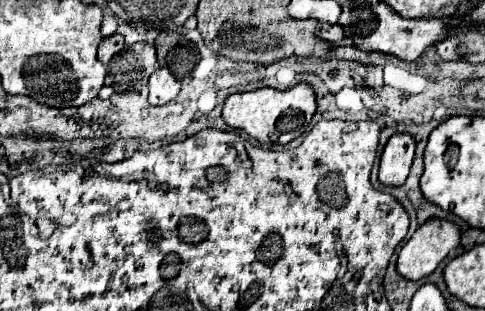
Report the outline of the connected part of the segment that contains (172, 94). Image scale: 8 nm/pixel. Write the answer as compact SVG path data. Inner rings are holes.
M160 68L150 76L148 88L150 88L150 94L148 94L150 104L168 104L178 96L180 82L172 76L168 68Z

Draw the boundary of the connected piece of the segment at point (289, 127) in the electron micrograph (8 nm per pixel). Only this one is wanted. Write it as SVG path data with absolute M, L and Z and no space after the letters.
M298 84L290 90L260 88L254 92L232 94L224 100L222 118L228 126L244 130L248 136L266 144L288 144L294 138L302 136L316 112L314 90L306 84Z

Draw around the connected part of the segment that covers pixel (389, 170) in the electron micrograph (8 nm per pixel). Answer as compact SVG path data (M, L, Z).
M394 134L384 146L378 180L384 186L402 186L408 178L414 158L414 138L410 134Z

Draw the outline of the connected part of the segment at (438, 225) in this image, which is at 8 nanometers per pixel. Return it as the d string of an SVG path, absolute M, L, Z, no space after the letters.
M426 220L400 248L398 274L406 280L420 280L432 274L438 264L460 242L460 230L448 220Z

